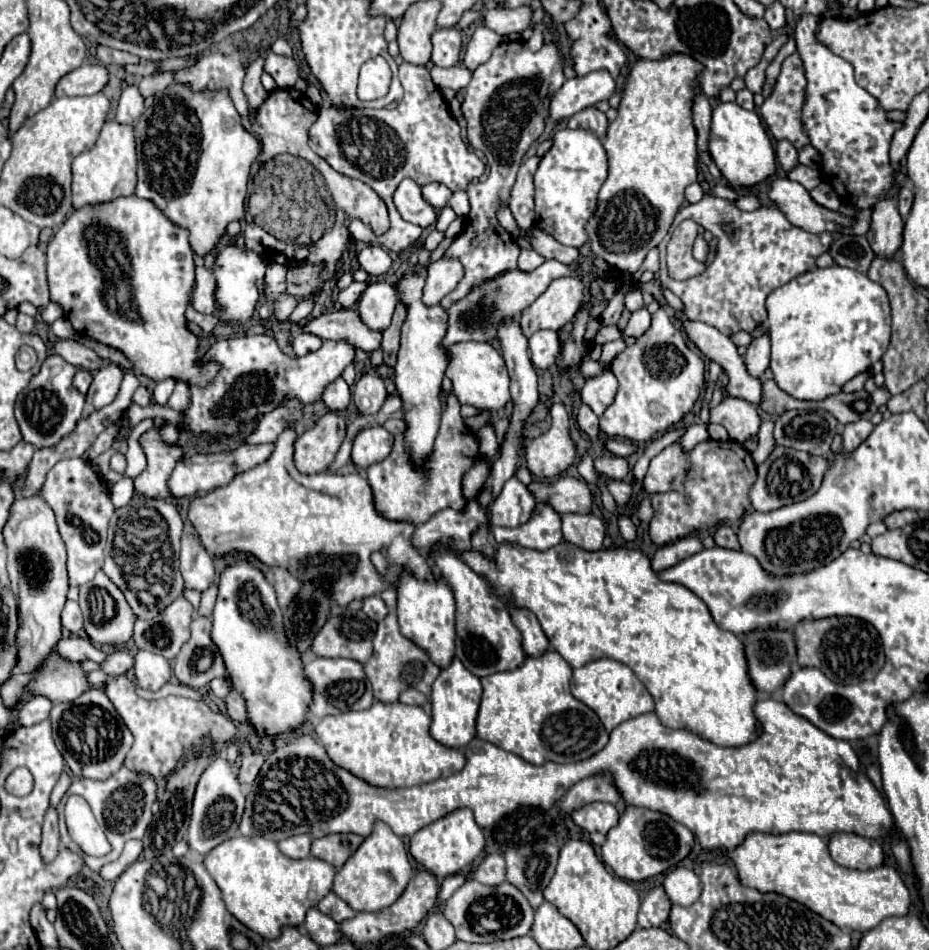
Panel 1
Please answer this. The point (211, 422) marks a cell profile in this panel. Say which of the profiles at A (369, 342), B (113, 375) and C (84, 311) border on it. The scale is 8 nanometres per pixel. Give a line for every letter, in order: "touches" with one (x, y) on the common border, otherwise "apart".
A: touches (343, 340)
B: apart
C: touches (216, 373)

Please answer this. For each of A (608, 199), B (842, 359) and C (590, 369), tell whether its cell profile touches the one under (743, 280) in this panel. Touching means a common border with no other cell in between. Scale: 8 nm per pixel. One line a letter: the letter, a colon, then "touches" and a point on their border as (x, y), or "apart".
A: touches (671, 224)
B: touches (781, 286)
C: apart

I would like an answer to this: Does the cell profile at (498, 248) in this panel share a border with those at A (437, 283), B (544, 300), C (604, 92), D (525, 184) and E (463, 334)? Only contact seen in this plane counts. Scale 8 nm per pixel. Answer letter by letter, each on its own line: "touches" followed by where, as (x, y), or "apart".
A: touches (459, 280)
B: apart
C: touches (550, 97)
D: touches (515, 178)
E: touches (481, 281)

